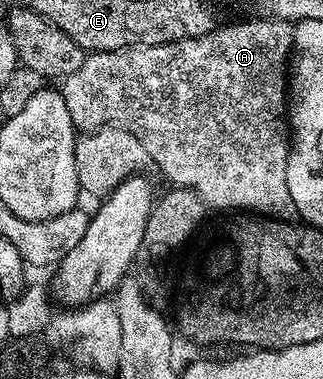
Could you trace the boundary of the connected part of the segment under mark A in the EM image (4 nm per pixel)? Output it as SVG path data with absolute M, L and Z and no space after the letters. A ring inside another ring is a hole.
M253 19L254 21L242 21L239 25L226 25L212 30L208 35L200 35L196 39L184 39L176 43L164 43L163 45L133 45L127 49L120 51L104 51L103 53L90 53L84 59L84 63L80 63L80 67L76 71L72 71L72 75L68 75L60 85L60 92L64 103L68 107L68 115L72 115L72 123L75 130L89 131L91 129L99 129L101 125L115 125L124 131L128 131L132 135L136 135L136 139L140 139L140 144L144 146L144 151L148 151L151 162L167 177L171 186L182 186L195 192L196 195L205 203L211 210L214 209L234 209L230 211L245 211L250 215L265 215L270 219L279 221L290 221L298 217L298 208L296 203L292 203L292 195L288 195L288 179L286 178L286 160L290 154L291 138L288 136L288 62L292 57L294 47L294 25L289 21L280 21L277 19Z

